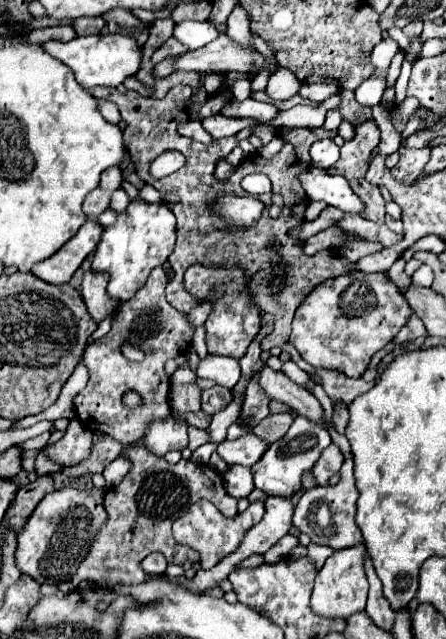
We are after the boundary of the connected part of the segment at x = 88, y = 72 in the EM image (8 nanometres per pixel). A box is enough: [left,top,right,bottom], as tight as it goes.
[43,33,141,89]

